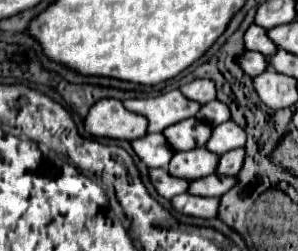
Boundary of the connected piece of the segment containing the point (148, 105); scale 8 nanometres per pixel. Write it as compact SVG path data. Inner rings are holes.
M177 88L159 96L129 98L123 104L131 112L147 116L149 120L147 132L163 132L167 126L195 116L201 108L199 102L189 102Z

